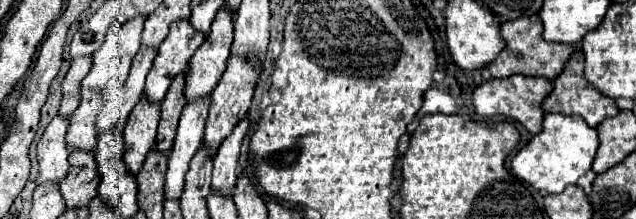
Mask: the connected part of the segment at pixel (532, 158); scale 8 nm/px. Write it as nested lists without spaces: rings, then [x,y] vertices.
[[[545,114],[543,130],[535,134],[511,160],[511,170],[521,180],[529,182],[535,190],[543,190],[549,194],[563,192],[565,186],[577,184],[581,176],[591,170],[591,162],[595,158],[599,140],[597,130],[589,128],[587,122],[579,116],[563,116],[563,114]]]

